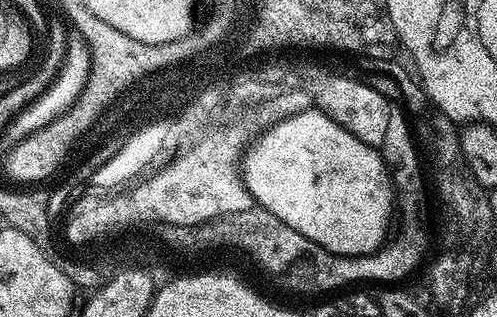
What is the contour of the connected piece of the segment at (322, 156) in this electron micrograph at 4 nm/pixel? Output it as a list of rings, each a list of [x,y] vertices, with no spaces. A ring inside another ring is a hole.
[[[318,109],[298,112],[272,124],[246,148],[241,174],[247,192],[258,206],[268,210],[329,253],[367,255],[388,238],[387,222],[393,217],[393,182],[380,152],[357,141],[337,121]]]

